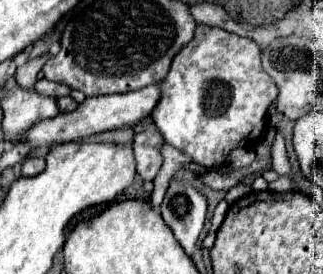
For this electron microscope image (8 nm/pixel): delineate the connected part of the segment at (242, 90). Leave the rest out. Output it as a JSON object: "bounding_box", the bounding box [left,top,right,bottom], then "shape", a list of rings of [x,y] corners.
{"bounding_box":[151,25,277,167],"shape":[[[197,25],[195,37],[175,55],[175,61],[159,87],[161,97],[151,113],[153,123],[169,145],[181,149],[195,163],[205,167],[221,167],[233,149],[243,147],[249,141],[253,129],[259,129],[261,133],[261,129],[265,129],[267,109],[277,97],[277,85],[261,67],[261,49],[257,43],[209,25]]]}

